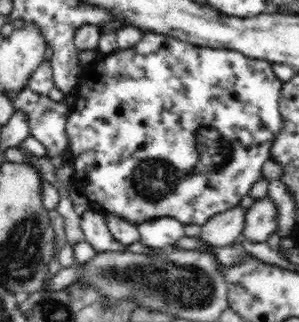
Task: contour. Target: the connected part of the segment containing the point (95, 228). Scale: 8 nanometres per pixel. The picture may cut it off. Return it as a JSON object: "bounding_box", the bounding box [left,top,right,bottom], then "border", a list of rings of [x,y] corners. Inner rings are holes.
{"bounding_box":[81,209,163,255],"border":[[[96,209],[88,210],[81,216],[81,225],[85,235],[85,240],[94,248],[95,253],[104,252],[132,252],[142,253],[142,255],[160,255],[163,250],[158,248],[147,248],[140,242],[134,242],[132,246],[125,246],[115,240],[106,225],[106,219],[102,217]]]}

